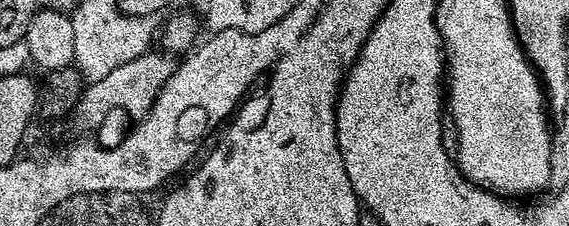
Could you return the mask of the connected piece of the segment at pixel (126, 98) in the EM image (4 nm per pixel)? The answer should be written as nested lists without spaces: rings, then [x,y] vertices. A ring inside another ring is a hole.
[[[149,50],[133,61],[118,66],[106,74],[105,78],[91,81],[70,113],[70,120],[73,120],[75,126],[80,130],[92,130],[119,105],[133,120],[143,119],[151,110],[162,86],[175,72],[175,61],[169,55],[156,51],[158,50]]]

